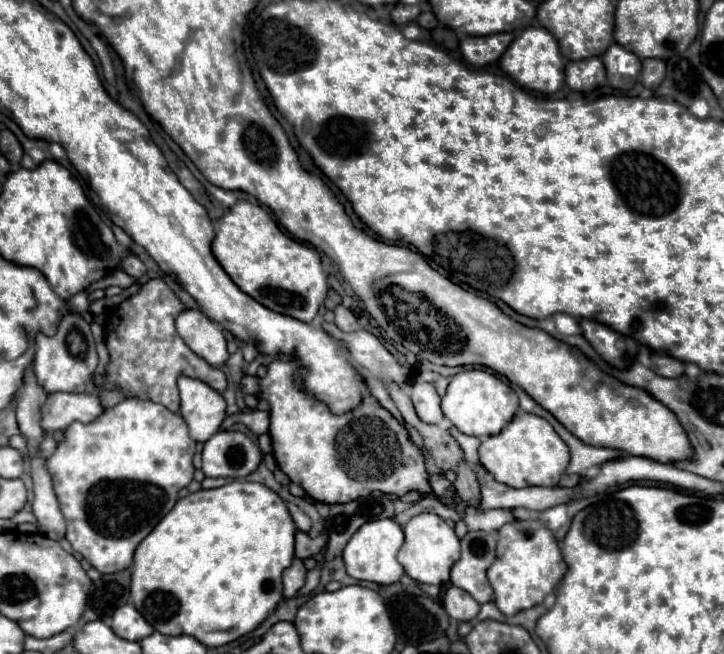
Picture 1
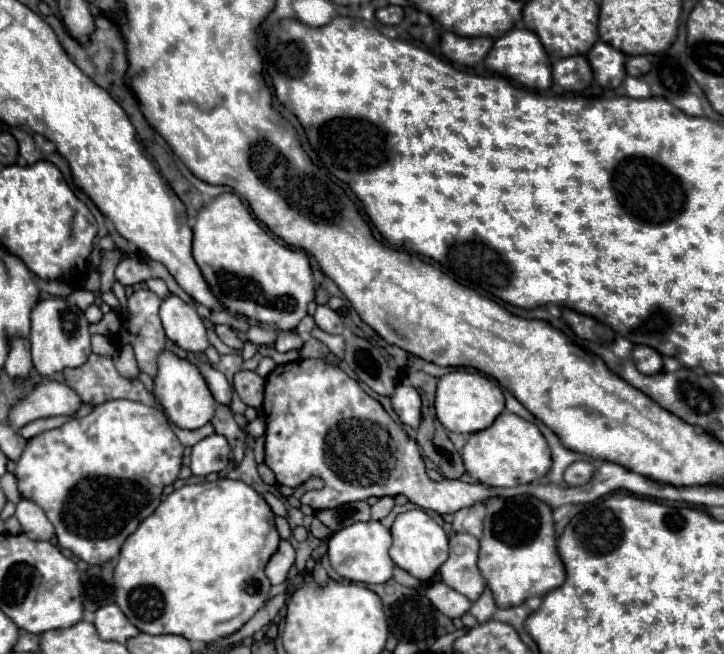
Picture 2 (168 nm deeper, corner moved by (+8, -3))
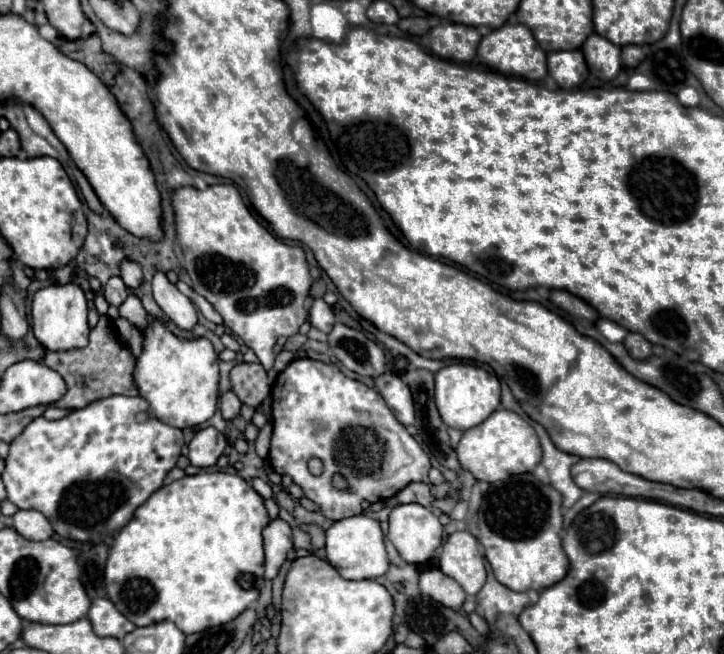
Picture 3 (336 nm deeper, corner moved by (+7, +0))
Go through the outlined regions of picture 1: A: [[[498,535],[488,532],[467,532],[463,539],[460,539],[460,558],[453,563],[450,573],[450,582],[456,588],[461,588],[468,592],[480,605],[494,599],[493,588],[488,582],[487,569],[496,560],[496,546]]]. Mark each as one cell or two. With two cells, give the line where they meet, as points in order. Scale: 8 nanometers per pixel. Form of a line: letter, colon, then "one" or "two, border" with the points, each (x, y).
A: one

